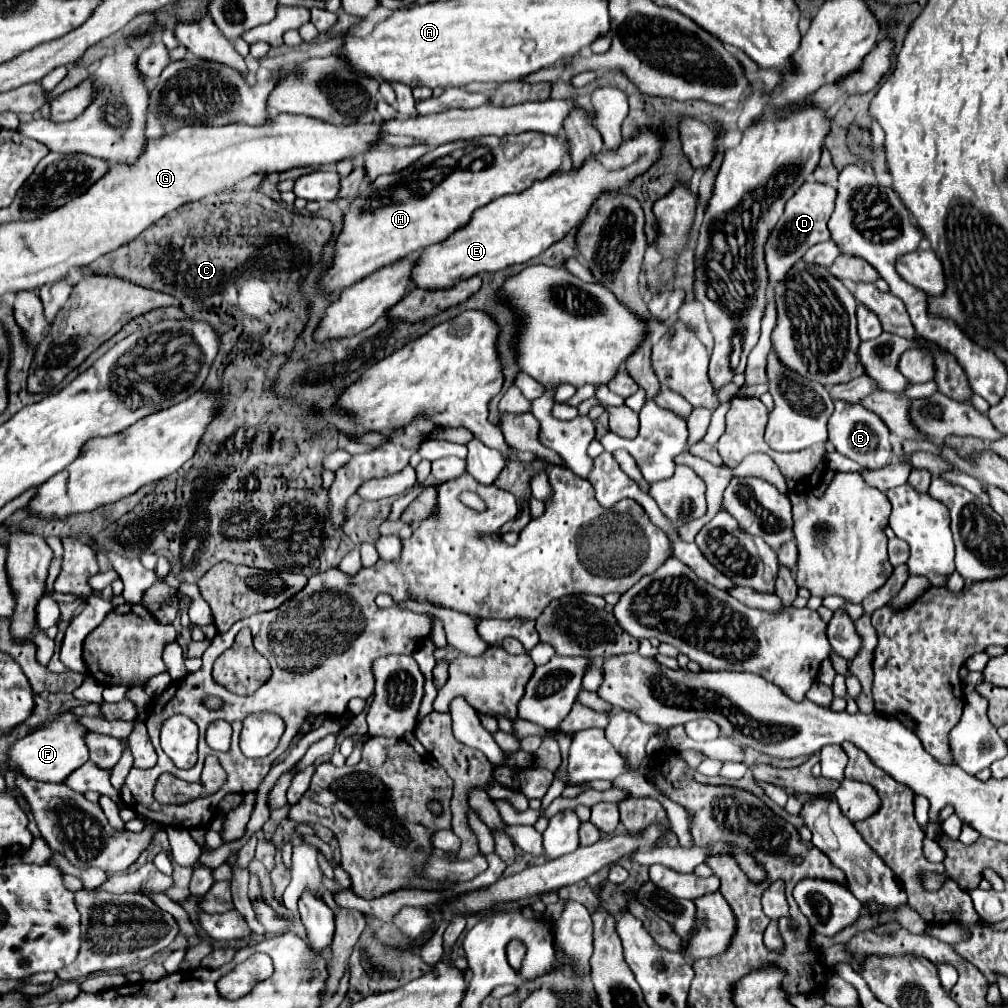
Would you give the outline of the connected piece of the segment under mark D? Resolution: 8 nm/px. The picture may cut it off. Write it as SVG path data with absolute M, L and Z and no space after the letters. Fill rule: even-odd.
M804 182L800 190L788 200L786 212L782 214L780 222L776 224L774 232L770 234L766 242L766 266L768 266L770 280L774 282L782 280L786 272L804 256L804 252L810 246L830 238L826 222L832 214L834 202L836 202L836 188L828 184L820 184L820 182Z

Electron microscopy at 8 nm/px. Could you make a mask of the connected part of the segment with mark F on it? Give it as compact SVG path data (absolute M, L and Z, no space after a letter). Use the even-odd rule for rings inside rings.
M66 712L58 722L50 722L44 730L38 730L34 734L28 734L24 738L18 738L10 750L8 750L8 770L28 776L30 780L40 782L64 782L64 778L74 772L80 764L88 760L88 748L82 740L82 734L86 732L82 726L74 722L74 714Z

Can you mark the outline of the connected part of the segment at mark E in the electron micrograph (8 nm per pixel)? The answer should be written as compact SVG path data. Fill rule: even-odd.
M640 132L640 136L634 136L628 142L622 142L622 146L614 152L602 152L598 156L590 156L580 170L560 170L546 180L534 182L532 188L520 192L520 194L508 194L502 198L496 198L494 202L486 204L484 208L478 208L472 214L472 220L454 232L454 236L448 236L444 244L430 244L424 248L416 260L416 268L412 268L412 284L414 288L452 288L452 284L458 284L460 280L466 280L468 276L476 276L480 272L496 272L512 264L524 264L530 258L536 258L542 254L548 246L562 240L572 228L576 228L586 212L590 210L592 202L600 196L600 192L608 190L622 190L630 180L634 180L638 174L646 172L656 160L660 158L660 140L652 132Z

